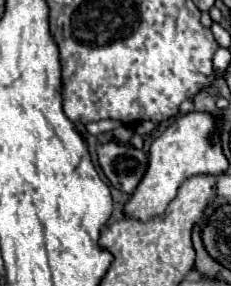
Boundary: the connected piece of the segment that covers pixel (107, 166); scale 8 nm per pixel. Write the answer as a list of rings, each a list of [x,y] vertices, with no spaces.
[[[110,141],[98,147],[98,163],[116,189],[132,195],[148,169],[148,153]]]

